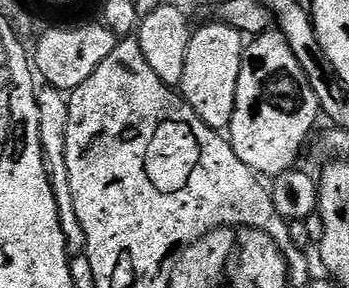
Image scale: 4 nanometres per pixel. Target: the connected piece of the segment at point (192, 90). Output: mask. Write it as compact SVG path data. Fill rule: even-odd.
M212 24L192 30L187 47L187 67L183 67L179 92L195 111L195 115L199 115L203 123L207 123L207 127L225 131L235 115L241 60L247 41L239 30L229 25Z

